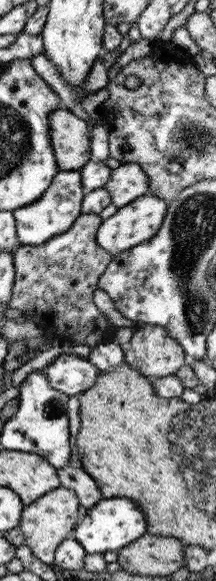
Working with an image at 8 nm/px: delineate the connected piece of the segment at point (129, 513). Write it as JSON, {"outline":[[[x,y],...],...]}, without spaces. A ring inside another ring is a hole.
{"outline":[[[128,497],[103,498],[94,508],[87,509],[85,518],[75,529],[75,538],[84,547],[86,554],[105,554],[109,550],[119,551],[143,537],[148,530],[148,520],[138,503]]]}

